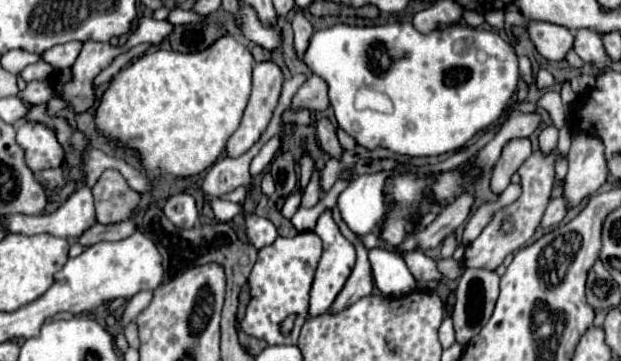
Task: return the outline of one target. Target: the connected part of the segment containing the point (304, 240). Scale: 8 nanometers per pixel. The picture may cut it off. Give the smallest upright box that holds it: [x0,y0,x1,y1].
[237,233,321,345]

